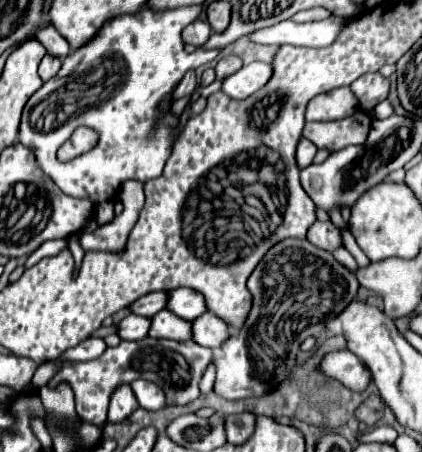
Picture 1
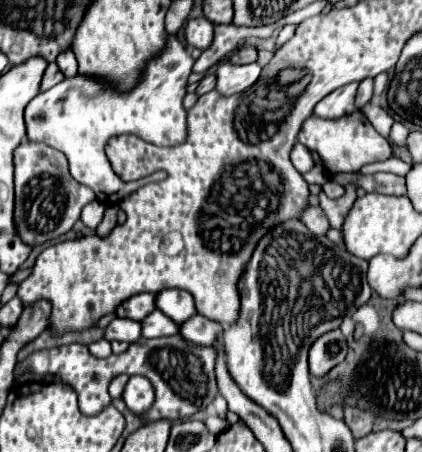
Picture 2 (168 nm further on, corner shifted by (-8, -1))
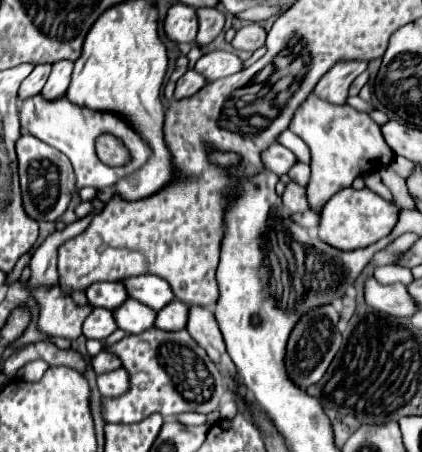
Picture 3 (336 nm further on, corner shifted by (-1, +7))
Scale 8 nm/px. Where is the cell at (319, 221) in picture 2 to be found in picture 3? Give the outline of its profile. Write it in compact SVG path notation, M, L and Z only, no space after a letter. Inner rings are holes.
M289 182L285 186L285 192L283 192L281 198L283 198L285 208L289 208L291 212L305 212L305 210L309 210L305 188L301 188L297 182Z

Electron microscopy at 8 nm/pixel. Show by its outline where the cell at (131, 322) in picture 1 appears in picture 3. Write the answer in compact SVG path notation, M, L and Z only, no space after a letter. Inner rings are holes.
M93 308L93 312L83 322L83 336L87 340L95 338L95 340L103 342L115 330L117 330L115 318L113 318L111 310L105 310L105 308Z

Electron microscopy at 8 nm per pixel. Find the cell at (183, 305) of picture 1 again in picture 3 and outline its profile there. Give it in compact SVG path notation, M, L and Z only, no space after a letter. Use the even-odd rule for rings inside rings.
M133 276L133 280L123 280L121 282L127 290L127 296L153 308L161 310L165 304L169 304L175 296L165 280L159 276Z

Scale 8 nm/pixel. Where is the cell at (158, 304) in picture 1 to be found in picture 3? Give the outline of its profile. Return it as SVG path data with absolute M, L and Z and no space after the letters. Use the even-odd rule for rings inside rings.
M121 282L119 284L91 284L91 288L85 290L85 296L91 306L99 306L107 310L117 308L119 304L127 300L127 292Z

